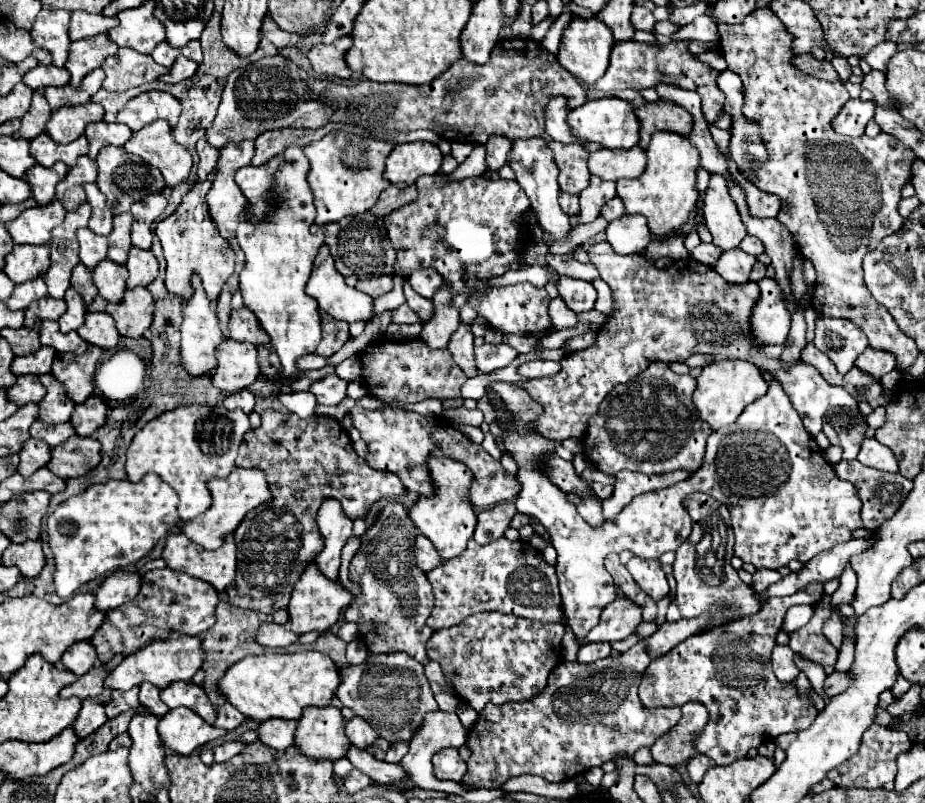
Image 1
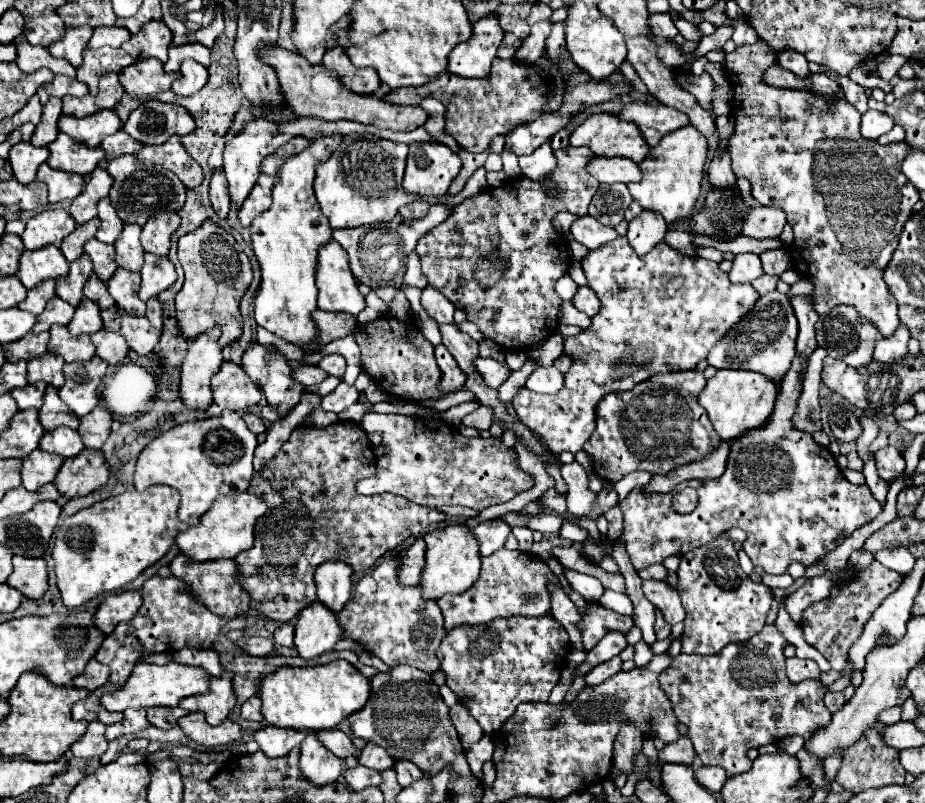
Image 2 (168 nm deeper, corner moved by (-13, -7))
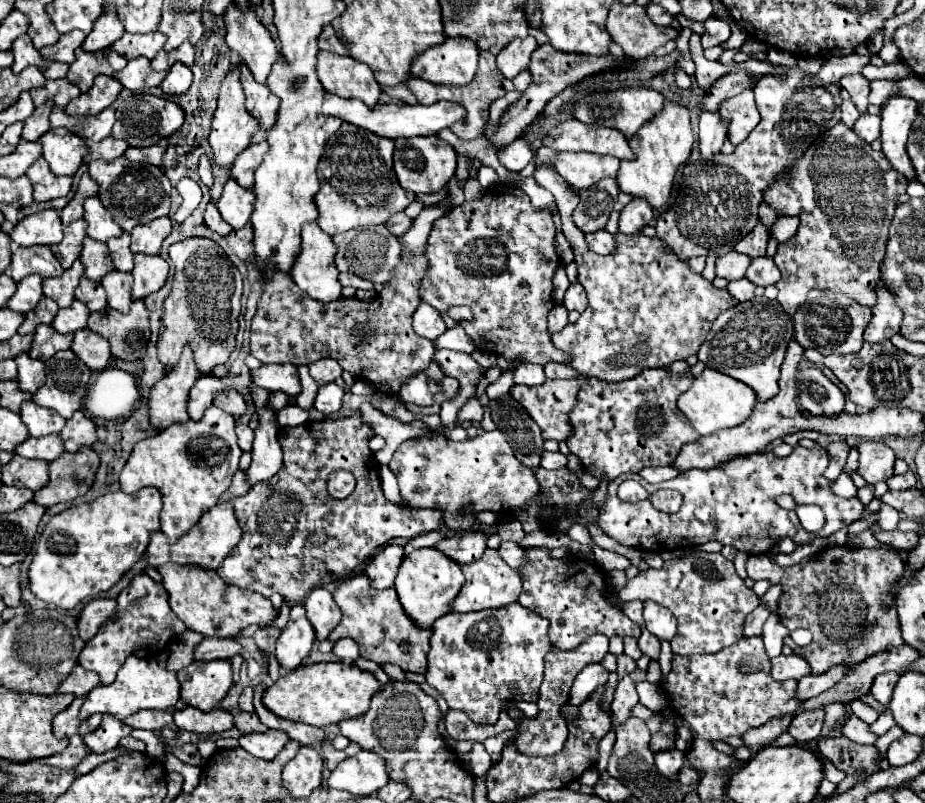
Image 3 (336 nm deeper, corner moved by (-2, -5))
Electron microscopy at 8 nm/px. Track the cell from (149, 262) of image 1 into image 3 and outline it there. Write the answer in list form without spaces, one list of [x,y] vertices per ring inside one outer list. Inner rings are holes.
[[[136,254],[134,256],[134,288],[132,298],[146,298],[148,294],[160,290],[168,280],[168,264],[160,256],[146,256]]]

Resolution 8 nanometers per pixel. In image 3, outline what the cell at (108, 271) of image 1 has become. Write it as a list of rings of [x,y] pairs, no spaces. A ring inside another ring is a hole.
[[[110,272],[100,282],[108,294],[108,306],[126,314],[132,304],[132,274],[130,272]]]

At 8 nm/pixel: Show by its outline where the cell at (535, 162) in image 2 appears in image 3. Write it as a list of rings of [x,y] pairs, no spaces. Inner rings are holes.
[[[518,138],[518,140],[510,142],[508,146],[504,146],[504,150],[498,150],[498,160],[508,170],[520,172],[520,170],[524,170],[534,160],[534,152],[532,152],[528,140]]]

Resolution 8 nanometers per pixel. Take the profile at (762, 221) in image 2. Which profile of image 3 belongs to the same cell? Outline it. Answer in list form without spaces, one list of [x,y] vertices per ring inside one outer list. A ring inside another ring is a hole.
[[[758,222],[758,226],[754,226],[752,232],[748,232],[736,244],[736,250],[756,258],[756,256],[766,256],[766,244],[768,244],[768,230],[766,230],[766,226],[762,222]]]

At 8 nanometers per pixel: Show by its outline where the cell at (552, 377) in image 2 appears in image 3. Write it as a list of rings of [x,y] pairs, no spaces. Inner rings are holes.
[[[520,364],[514,372],[514,382],[516,384],[526,384],[526,386],[540,386],[544,384],[546,376],[544,376],[544,368],[536,366],[536,364]]]

